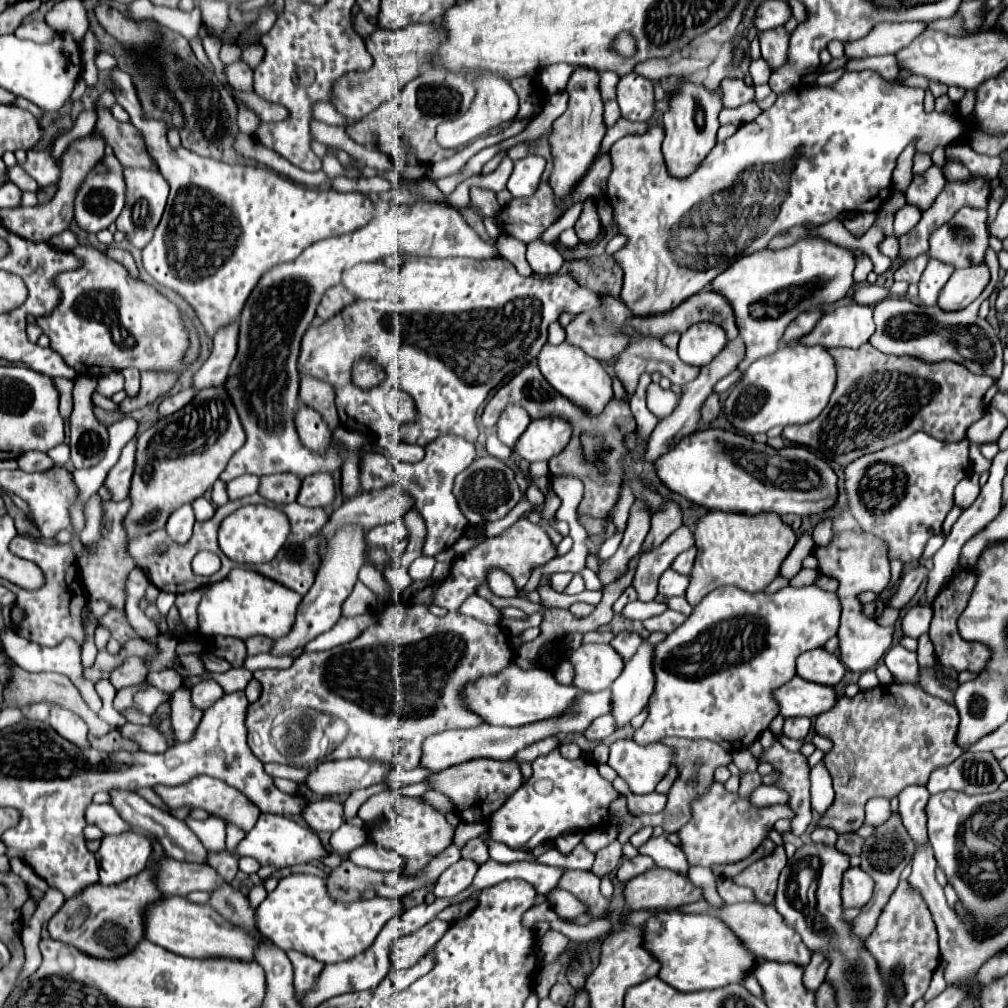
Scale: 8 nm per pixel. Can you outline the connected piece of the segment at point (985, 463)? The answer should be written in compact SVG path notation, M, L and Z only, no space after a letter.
M971 443L969 456L972 470L975 473L981 475L989 471L991 462L983 457L980 452L979 445Z

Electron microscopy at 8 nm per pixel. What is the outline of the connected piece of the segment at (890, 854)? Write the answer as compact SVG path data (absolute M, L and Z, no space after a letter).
M891 812L889 820L881 826L875 826L875 834L865 838L863 842L863 850L861 850L861 870L865 870L873 880L875 880L875 892L869 904L865 904L861 908L861 914L853 920L853 934L859 940L867 940L867 936L873 932L875 922L883 910L883 906L887 904L887 900L891 898L891 894L895 892L897 884L899 884L899 876L903 872L903 868L911 862L913 858L913 842L909 842L909 834L901 822L901 816L897 812Z

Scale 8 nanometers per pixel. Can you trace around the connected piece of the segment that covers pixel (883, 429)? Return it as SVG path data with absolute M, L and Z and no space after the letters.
M871 344L857 350L831 348L829 354L837 362L835 392L813 422L783 430L783 436L793 444L813 450L847 450L849 464L853 458L907 440L919 430L939 440L959 442L965 438L967 428L985 414L981 402L993 378L977 376L957 362L925 364L909 356L887 356Z

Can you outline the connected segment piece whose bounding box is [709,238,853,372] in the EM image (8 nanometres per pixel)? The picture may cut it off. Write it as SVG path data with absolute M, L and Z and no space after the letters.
M809 238L789 248L759 250L737 258L721 276L713 278L709 290L721 294L733 306L739 336L747 346L747 358L741 362L743 372L753 360L773 354L779 348L787 324L801 312L843 298L851 288L851 272L851 250L821 238Z

